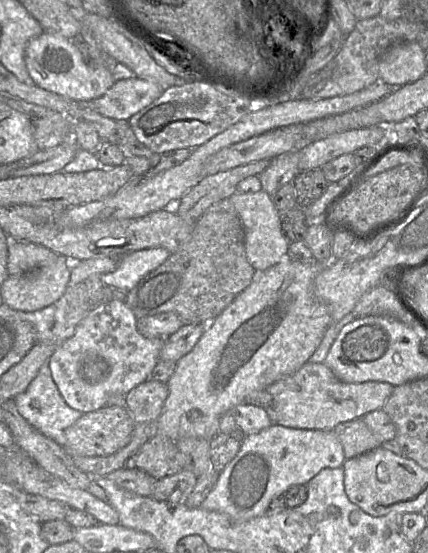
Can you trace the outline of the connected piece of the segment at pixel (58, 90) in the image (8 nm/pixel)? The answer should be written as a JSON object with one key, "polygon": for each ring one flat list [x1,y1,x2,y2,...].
{"polygon":[[44,31,40,36,30,40,25,49,25,63,34,85,56,94,75,99,92,100,104,95,116,81,114,75,106,67,93,67,83,58,79,49,67,38]]}

